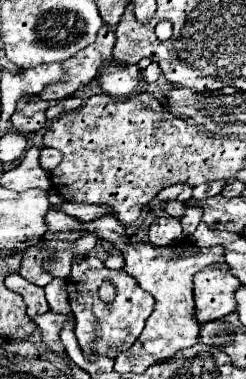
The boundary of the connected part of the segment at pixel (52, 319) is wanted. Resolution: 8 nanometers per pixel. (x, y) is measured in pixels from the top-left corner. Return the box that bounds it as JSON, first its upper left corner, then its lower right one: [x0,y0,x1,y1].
[34,313,74,359]

